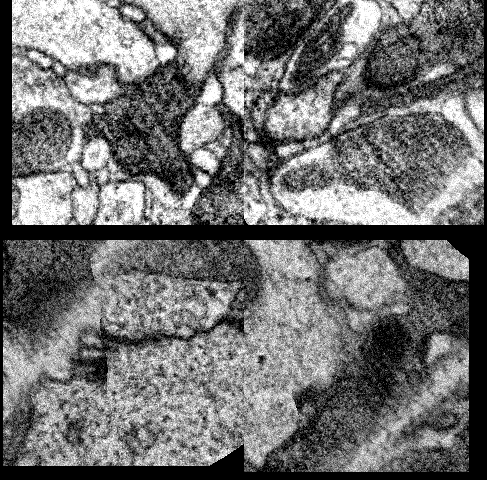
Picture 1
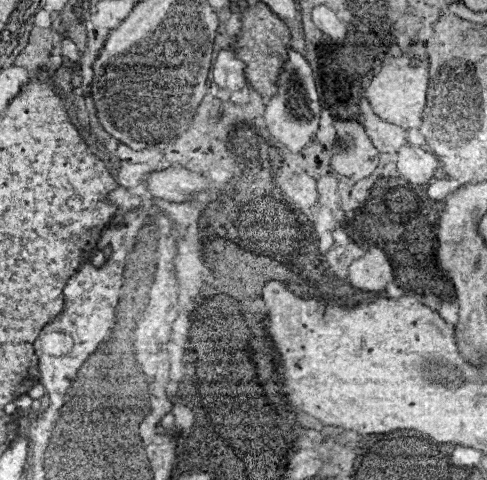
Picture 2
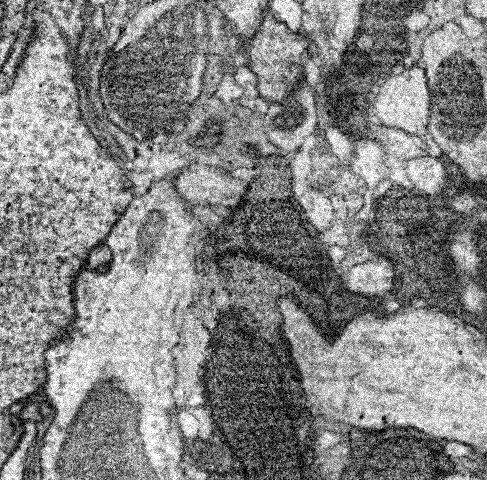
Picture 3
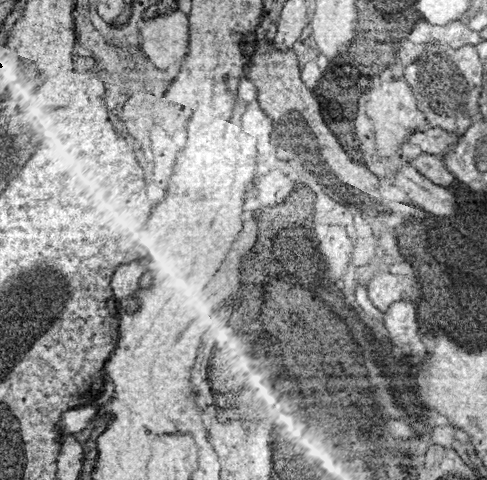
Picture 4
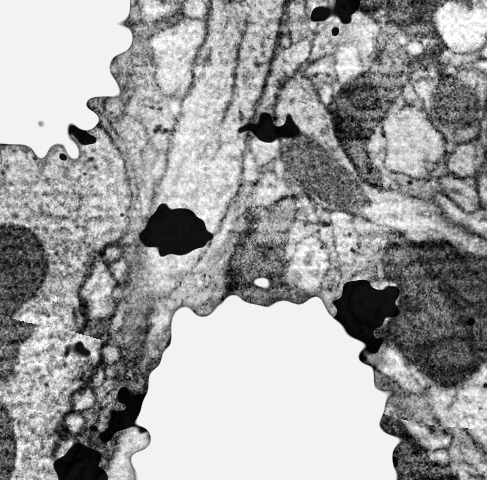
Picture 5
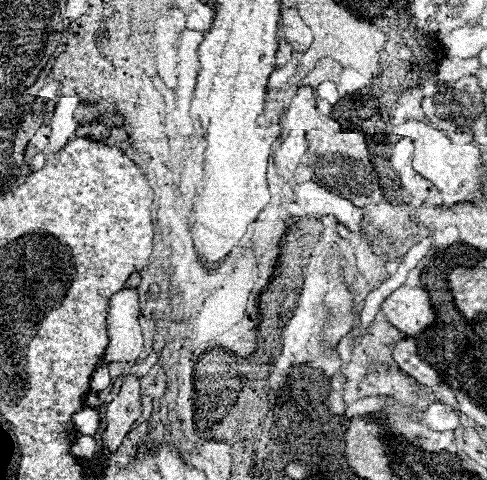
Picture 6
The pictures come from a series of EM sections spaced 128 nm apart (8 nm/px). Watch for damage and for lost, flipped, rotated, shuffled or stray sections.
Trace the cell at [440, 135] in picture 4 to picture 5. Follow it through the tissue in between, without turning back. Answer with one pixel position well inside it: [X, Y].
[465, 161]

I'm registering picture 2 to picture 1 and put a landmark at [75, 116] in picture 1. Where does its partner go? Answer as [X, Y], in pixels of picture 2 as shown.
[447, 158]

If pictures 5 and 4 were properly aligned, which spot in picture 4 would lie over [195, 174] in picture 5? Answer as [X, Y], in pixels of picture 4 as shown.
[215, 176]

